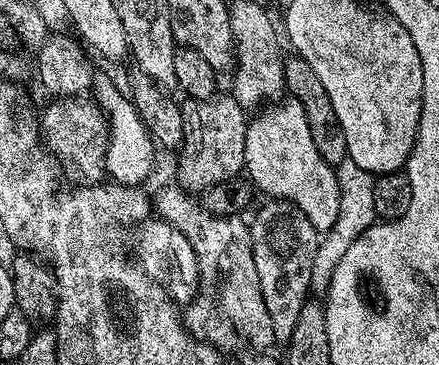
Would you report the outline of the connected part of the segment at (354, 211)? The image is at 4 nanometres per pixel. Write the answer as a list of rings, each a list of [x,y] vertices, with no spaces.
[[[349,160],[342,162],[337,167],[335,174],[340,188],[340,212],[337,214],[336,223],[333,224],[331,230],[322,235],[317,248],[317,256],[313,256],[311,294],[315,296],[326,295],[329,284],[333,280],[333,272],[337,272],[337,264],[341,264],[345,252],[349,252],[353,240],[360,238],[377,221],[373,208],[373,188],[376,175],[365,172],[365,168],[357,168],[357,164],[353,164]]]

